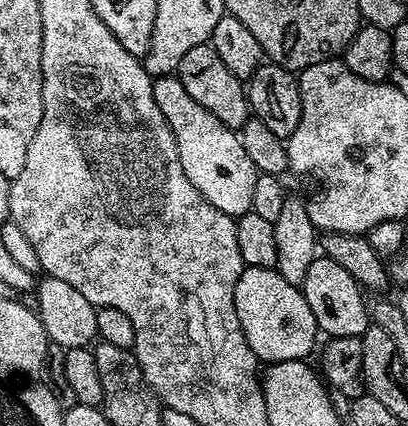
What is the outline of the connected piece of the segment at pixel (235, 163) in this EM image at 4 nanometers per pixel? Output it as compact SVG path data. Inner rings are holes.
M173 75L154 78L153 92L155 105L159 105L163 117L167 117L171 125L171 133L179 149L179 161L183 161L183 173L187 173L191 185L195 185L195 189L199 189L199 193L203 193L203 197L211 201L211 205L215 205L215 209L234 217L246 215L253 209L251 196L255 194L255 181L259 173L251 157L247 157L238 132L234 128L223 126L214 115L207 113L207 109L203 109L203 105L199 105L199 101L195 101L191 93L187 93L187 89L183 89L183 85Z

